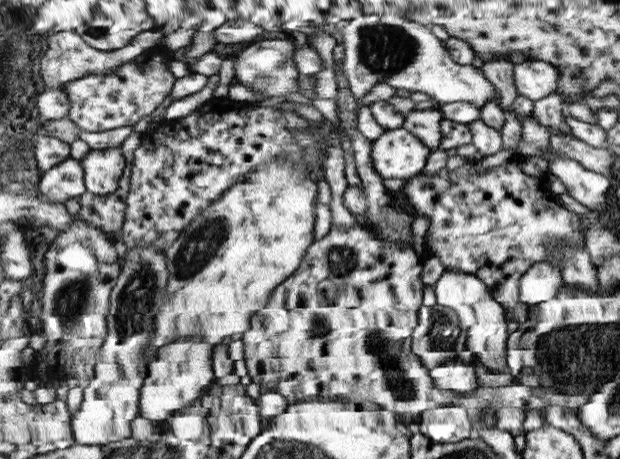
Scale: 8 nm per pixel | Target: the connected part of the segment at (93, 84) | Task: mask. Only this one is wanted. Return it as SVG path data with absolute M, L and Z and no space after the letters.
M161 43L109 75L91 74L66 83L62 89L71 100L68 119L79 125L82 131L103 132L133 126L139 123L139 119L150 116L172 93L178 80L169 71L173 52Z

